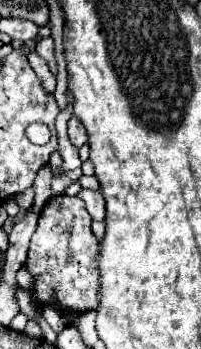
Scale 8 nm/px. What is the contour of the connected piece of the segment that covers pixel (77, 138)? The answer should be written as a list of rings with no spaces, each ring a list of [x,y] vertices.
[[[77,117],[69,119],[69,123],[67,123],[67,135],[69,135],[69,141],[75,147],[81,147],[81,145],[87,143],[87,131],[85,131],[83,123]]]

